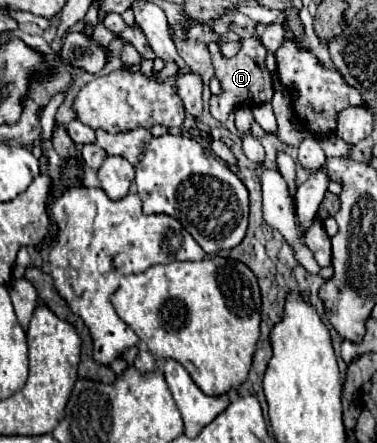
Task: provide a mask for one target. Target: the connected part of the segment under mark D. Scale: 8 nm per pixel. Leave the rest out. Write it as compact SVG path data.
M247 37L239 41L241 49L237 51L235 57L223 57L219 47L211 47L211 61L215 67L215 77L221 81L221 93L211 95L209 99L209 109L211 115L217 121L225 121L233 109L237 107L257 107L261 103L271 101L273 97L273 85L271 85L271 73L265 67L267 59L267 49L263 47L259 37Z

